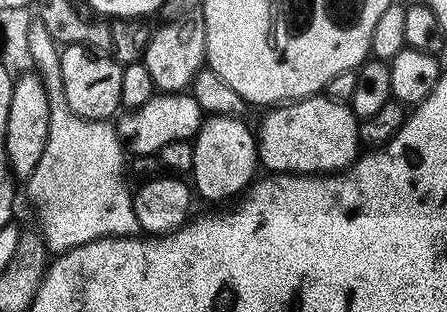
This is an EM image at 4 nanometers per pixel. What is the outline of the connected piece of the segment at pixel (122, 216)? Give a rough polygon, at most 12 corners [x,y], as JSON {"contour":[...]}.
{"contour":[[53,42],[30,46],[47,145],[26,179],[58,256],[140,233],[125,148],[75,114]]}

